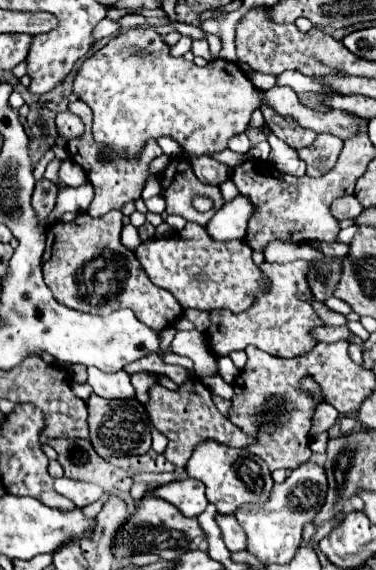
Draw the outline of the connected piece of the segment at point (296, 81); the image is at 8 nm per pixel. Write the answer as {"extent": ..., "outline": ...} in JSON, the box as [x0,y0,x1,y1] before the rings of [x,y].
{"extent":[276,70,330,92],"outline":[[[288,70],[276,76],[276,86],[290,86],[292,90],[300,92],[330,92],[330,88],[322,86],[320,82],[296,72],[296,70]]]}

